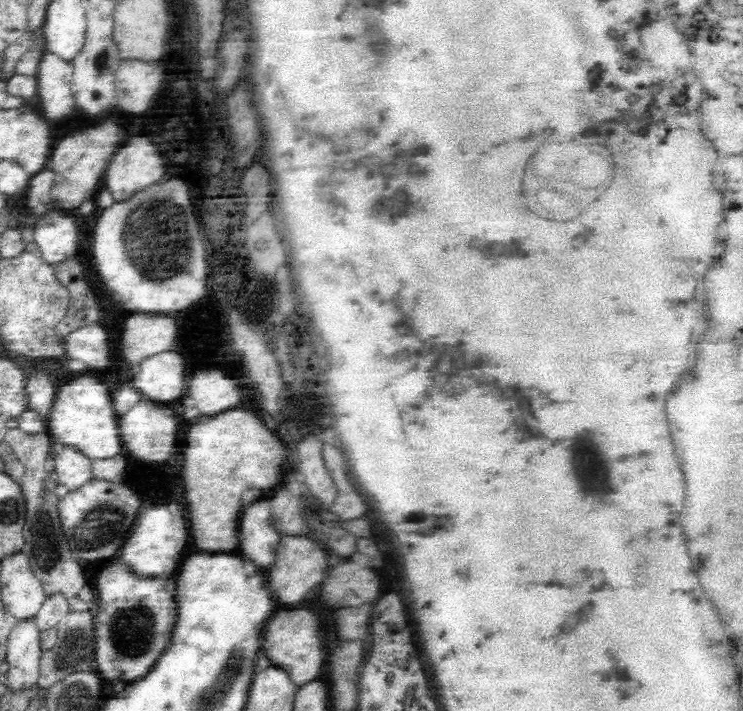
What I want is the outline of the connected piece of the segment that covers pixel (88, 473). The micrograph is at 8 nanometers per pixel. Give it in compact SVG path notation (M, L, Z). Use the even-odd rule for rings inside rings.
M65 446L61 452L54 453L56 484L66 486L69 492L80 488L92 478L91 460L73 446Z

